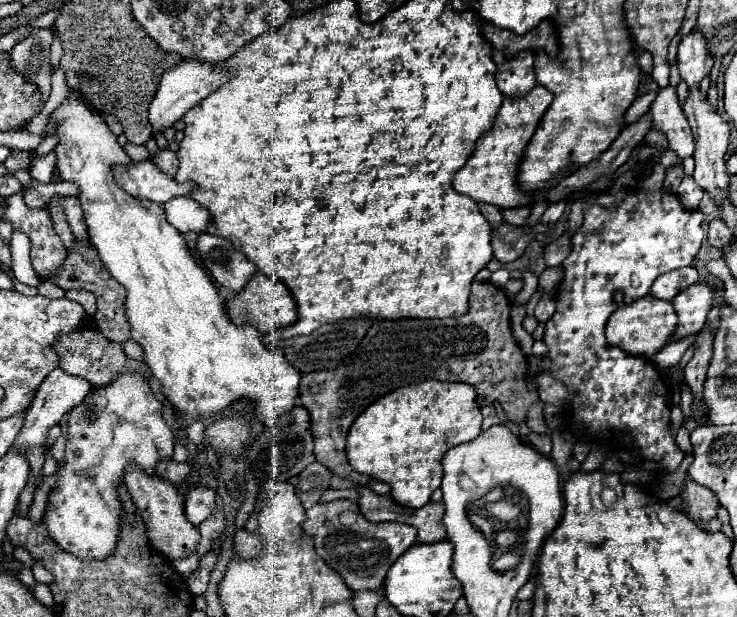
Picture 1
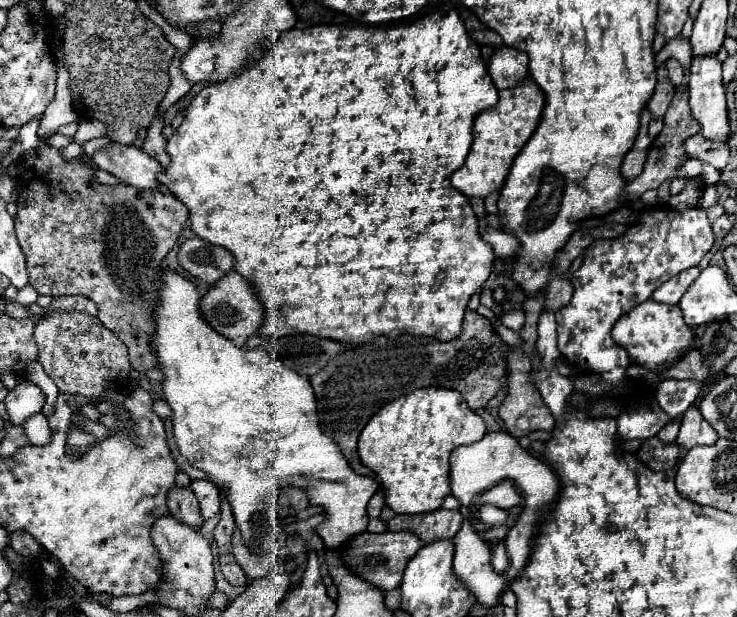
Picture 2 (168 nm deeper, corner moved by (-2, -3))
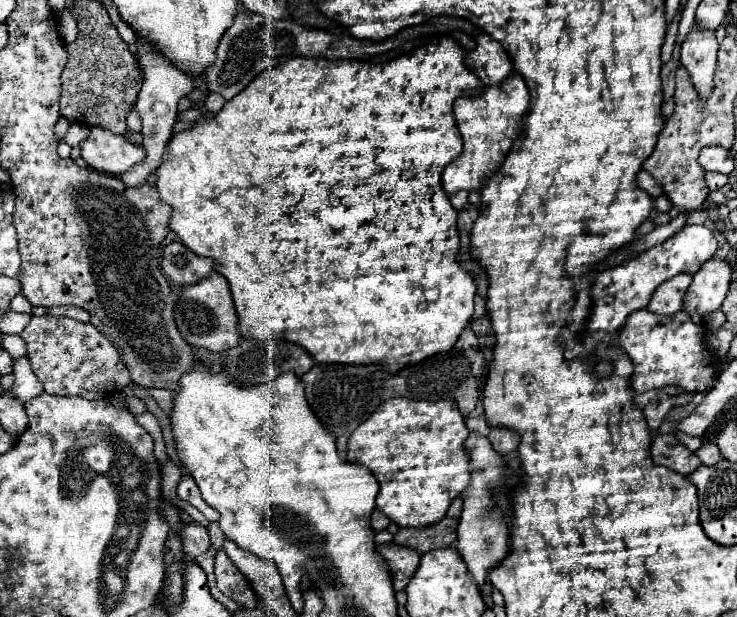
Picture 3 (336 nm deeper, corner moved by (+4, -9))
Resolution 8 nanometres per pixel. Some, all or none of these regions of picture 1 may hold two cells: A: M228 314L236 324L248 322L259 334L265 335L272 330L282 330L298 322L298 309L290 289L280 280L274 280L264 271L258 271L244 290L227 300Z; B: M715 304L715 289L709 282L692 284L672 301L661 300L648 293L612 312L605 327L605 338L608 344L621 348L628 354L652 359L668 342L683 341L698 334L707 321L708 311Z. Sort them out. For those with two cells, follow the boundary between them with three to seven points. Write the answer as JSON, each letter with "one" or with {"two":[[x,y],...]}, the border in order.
{"A":"one","B":{"two":[[672,301],[677,321],[671,334],[671,340]]}}

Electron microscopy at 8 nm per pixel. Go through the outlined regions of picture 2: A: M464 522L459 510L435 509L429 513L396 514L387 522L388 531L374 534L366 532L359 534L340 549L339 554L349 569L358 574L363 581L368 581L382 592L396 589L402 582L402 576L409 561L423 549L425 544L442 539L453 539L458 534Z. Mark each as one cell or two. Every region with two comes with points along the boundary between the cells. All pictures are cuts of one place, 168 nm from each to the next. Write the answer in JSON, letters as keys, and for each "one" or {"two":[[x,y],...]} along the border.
{"A":{"two":[[388,530],[412,532],[424,544]]}}

